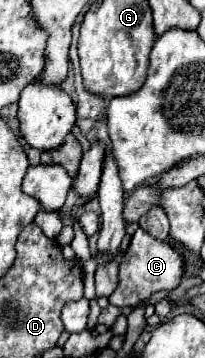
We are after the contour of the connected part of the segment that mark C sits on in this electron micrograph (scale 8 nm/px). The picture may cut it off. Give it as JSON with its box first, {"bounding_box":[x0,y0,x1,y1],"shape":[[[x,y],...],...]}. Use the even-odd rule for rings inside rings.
{"bounding_box":[109,230,183,306],"shape":[[[137,230],[131,238],[131,244],[127,252],[123,254],[123,260],[119,262],[119,286],[117,290],[109,296],[109,304],[113,306],[137,306],[137,302],[147,300],[153,292],[171,292],[179,286],[183,276],[183,260],[179,252],[169,246],[167,242],[161,242],[147,234],[145,230]]]}

